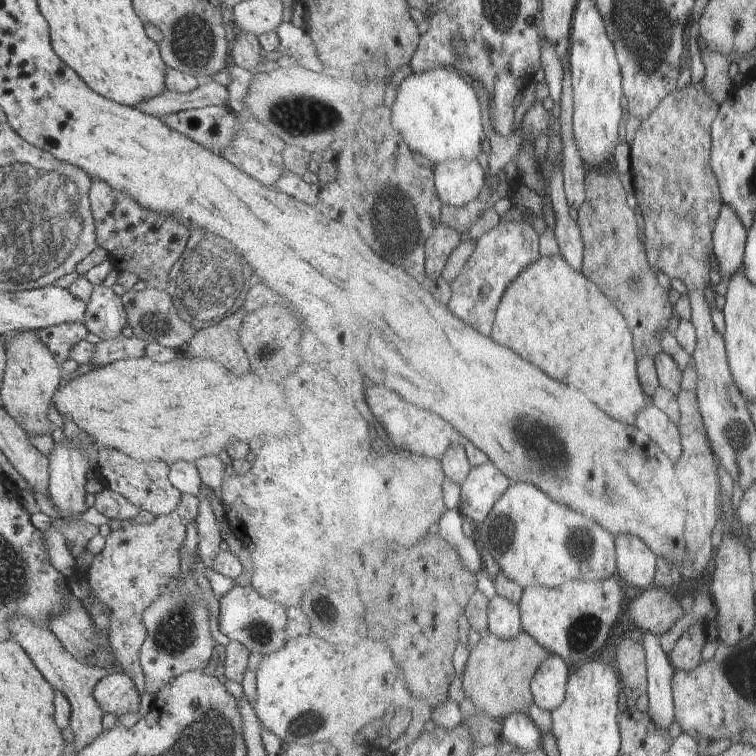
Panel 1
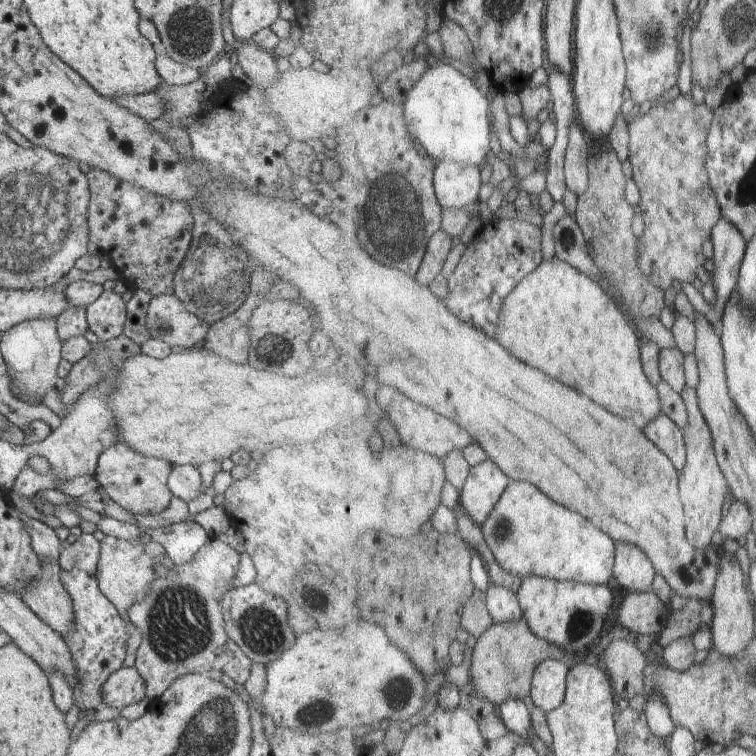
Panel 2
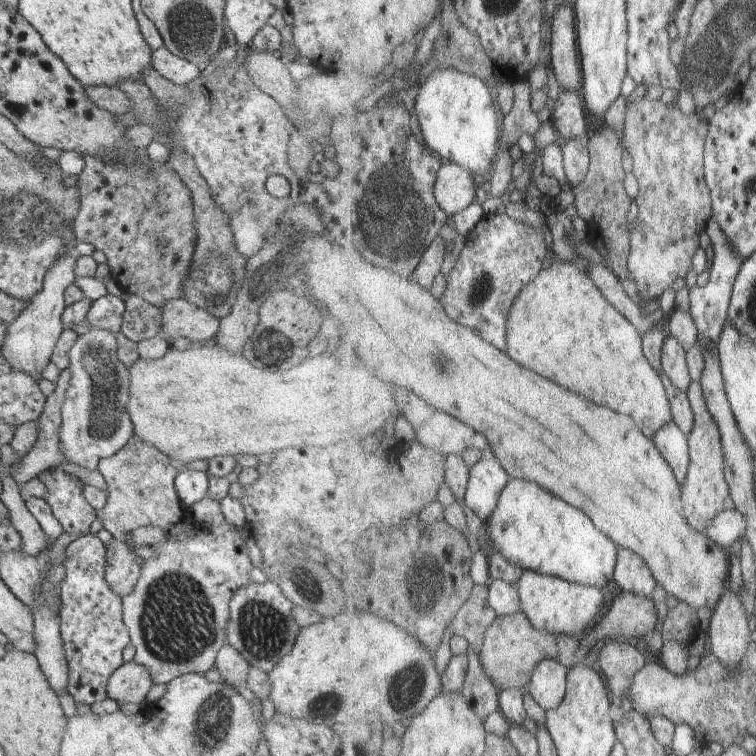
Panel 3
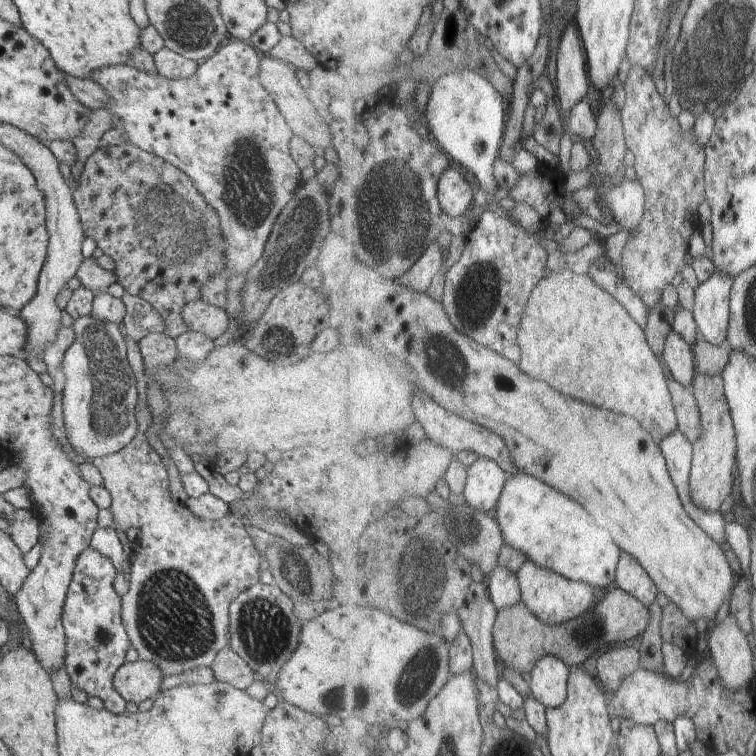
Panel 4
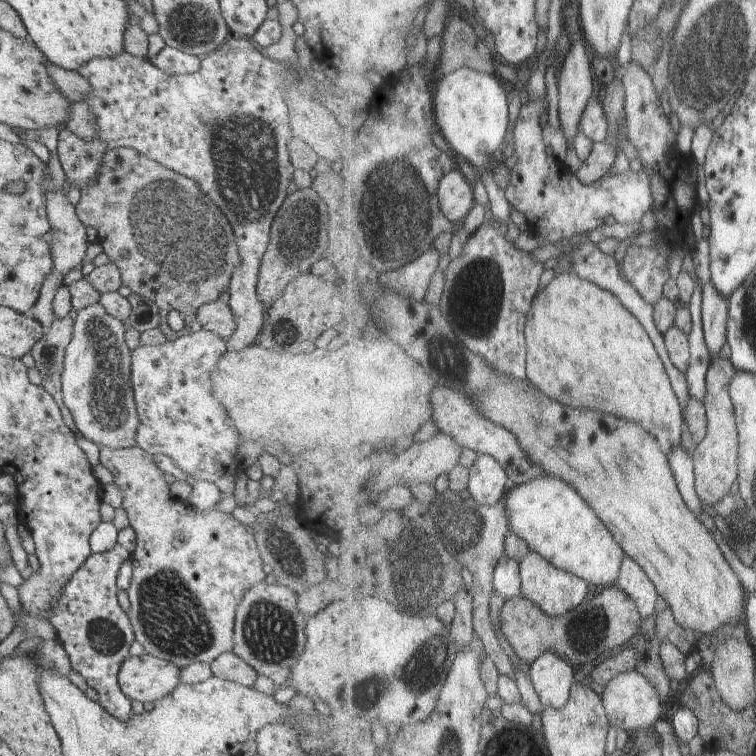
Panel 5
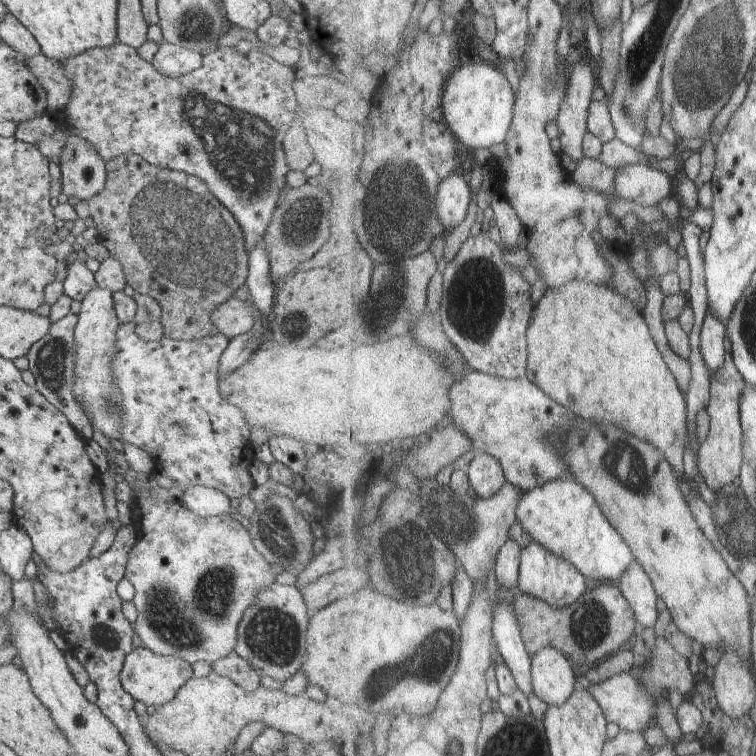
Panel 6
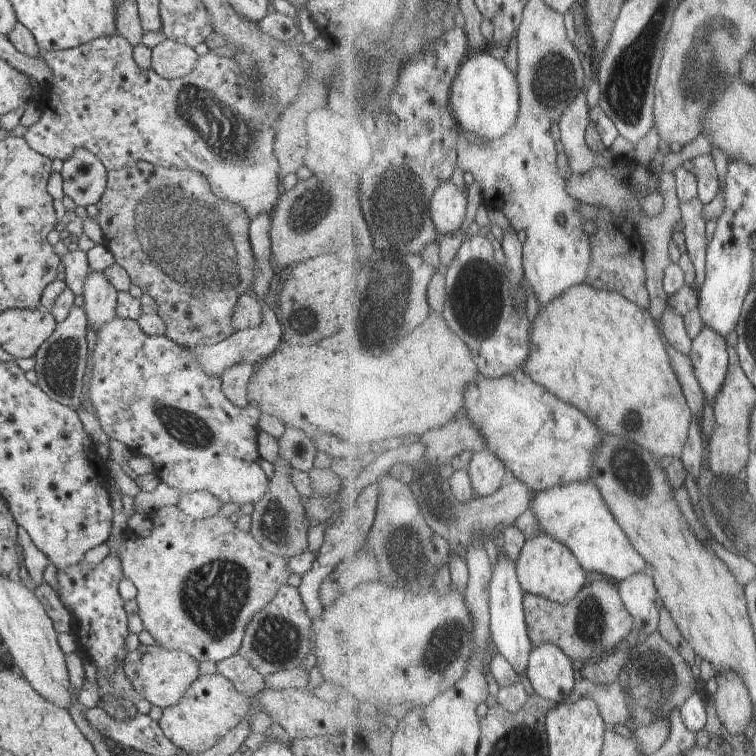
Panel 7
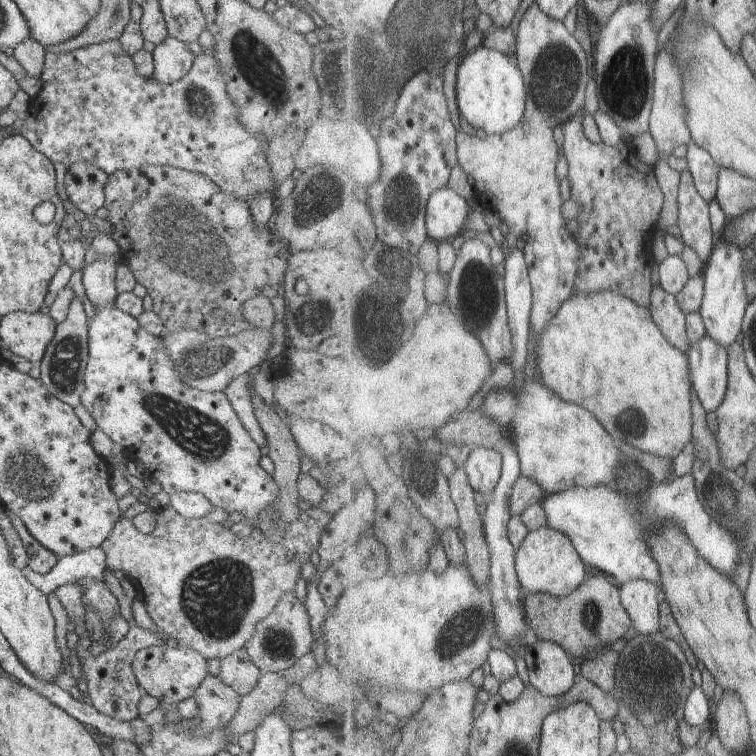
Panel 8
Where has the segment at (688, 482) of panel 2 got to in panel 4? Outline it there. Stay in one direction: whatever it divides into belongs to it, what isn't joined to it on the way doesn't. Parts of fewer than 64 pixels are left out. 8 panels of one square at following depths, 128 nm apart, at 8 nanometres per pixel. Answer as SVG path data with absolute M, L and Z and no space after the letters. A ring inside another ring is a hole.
M697 374L691 386L702 413L702 436L694 444L694 462L691 487L695 503L709 512L719 512L723 502L735 490L735 470L738 470L738 435L732 409L726 396L725 380L722 375Z

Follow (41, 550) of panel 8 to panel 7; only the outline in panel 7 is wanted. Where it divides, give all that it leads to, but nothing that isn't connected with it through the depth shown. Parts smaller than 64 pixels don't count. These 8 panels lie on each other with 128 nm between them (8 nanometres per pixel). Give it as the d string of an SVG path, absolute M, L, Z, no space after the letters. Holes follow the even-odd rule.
M17 526L16 542L22 551L22 564L25 565L29 578L22 581L26 588L33 591L36 586L43 582L42 574L45 568L50 564L48 559L33 545L27 532Z

